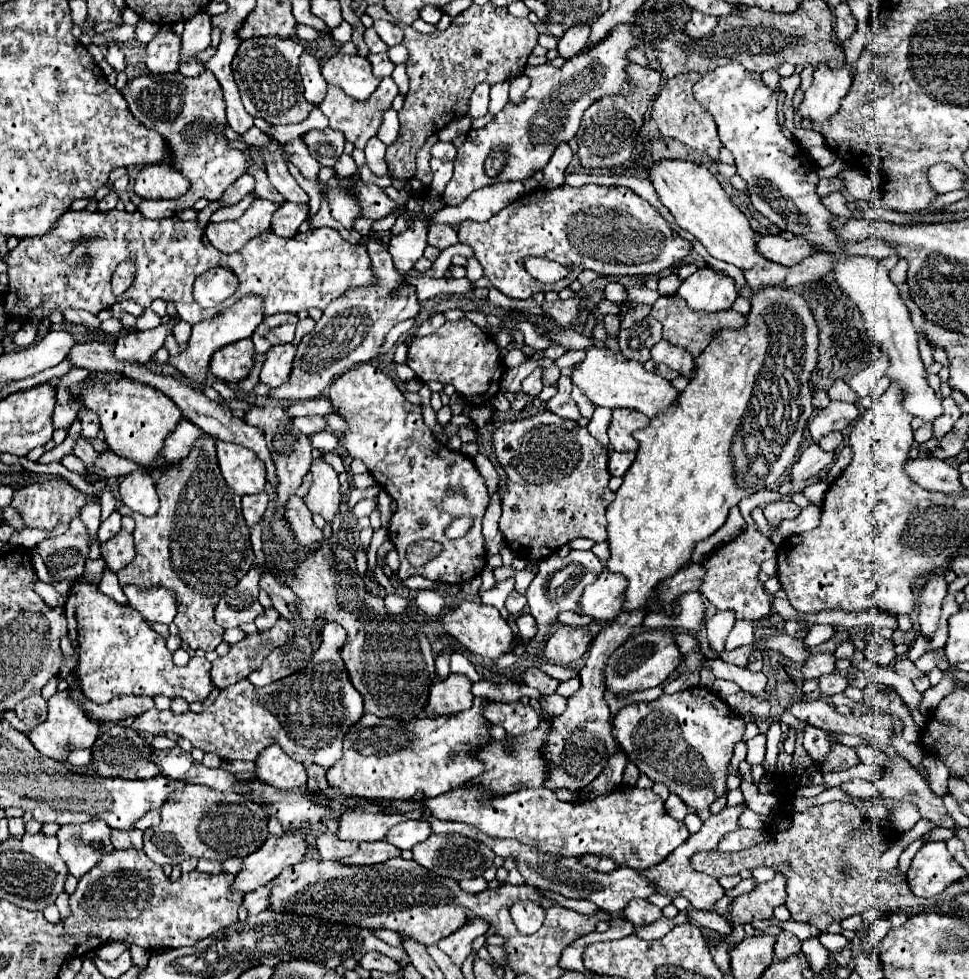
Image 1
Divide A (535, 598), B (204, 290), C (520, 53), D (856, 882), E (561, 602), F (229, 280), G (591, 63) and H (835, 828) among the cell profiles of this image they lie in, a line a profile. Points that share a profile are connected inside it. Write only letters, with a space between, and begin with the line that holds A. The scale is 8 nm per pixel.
A E
B F
C
D H
G

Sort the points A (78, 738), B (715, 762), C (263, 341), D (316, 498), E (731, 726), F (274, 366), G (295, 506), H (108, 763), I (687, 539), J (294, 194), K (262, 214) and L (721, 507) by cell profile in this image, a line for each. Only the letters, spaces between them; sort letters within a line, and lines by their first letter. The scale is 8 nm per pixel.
A
B E
C
D
F
G
H
I L
J
K

